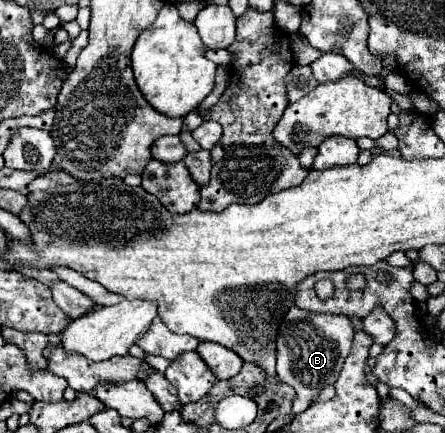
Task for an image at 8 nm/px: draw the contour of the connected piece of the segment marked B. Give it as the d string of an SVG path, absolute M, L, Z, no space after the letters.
M298 306L290 308L278 330L276 374L284 384L292 386L298 392L298 398L294 400L294 408L292 408L294 416L304 412L312 404L312 398L318 396L322 388L338 380L342 364L350 352L352 338L354 338L352 320L344 314L338 316L318 314L318 312L302 310Z

